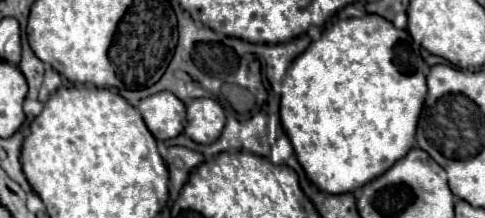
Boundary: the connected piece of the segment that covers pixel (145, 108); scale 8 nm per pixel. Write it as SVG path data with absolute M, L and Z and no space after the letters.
M157 92L147 96L137 108L157 140L169 140L183 132L185 104L173 92Z

